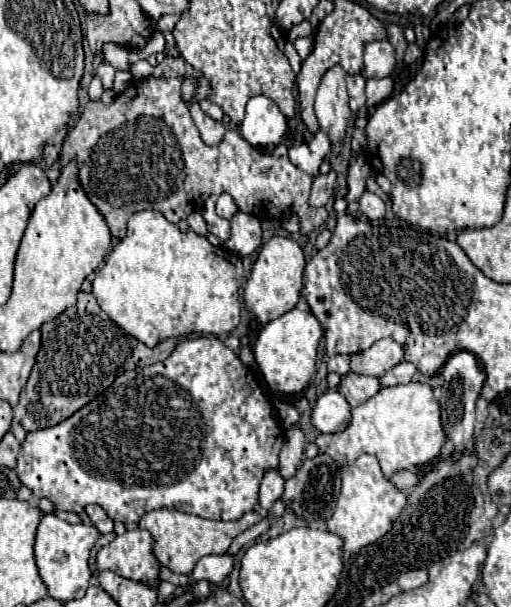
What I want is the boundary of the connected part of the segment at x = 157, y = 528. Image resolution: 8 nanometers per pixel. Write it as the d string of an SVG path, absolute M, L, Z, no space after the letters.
M157 509L157 511L149 511L143 515L143 519L139 521L139 527L147 529L155 543L153 543L153 551L155 557L159 559L159 563L163 567L167 567L173 573L183 573L189 575L195 567L195 563L205 557L205 555L221 555L227 553L227 549L231 547L233 539L247 531L249 527L253 527L255 523L261 521L261 515L255 511L245 513L241 519L237 521L209 521L197 515L187 515L181 513L177 509Z

